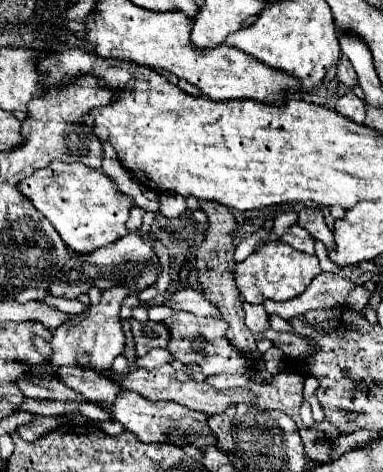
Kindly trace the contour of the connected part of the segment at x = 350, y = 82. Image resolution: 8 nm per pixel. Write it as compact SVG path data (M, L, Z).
M346 56L340 58L340 62L338 62L338 74L336 74L336 76L338 76L338 80L340 80L344 86L348 86L348 88L354 88L354 86L358 84L356 72L354 72L350 60L346 60Z

